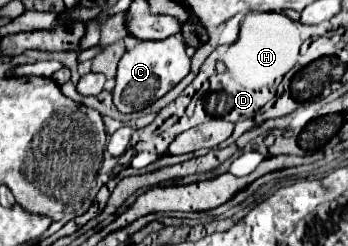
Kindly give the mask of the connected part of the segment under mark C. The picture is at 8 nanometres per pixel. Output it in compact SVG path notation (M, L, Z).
M180 33L162 41L138 41L136 47L126 51L118 63L116 85L112 89L114 105L120 113L142 111L150 103L164 97L188 73L190 73L190 57L186 53L184 37Z

